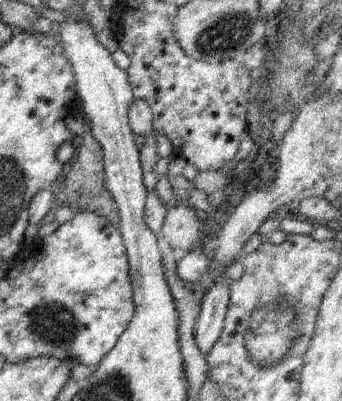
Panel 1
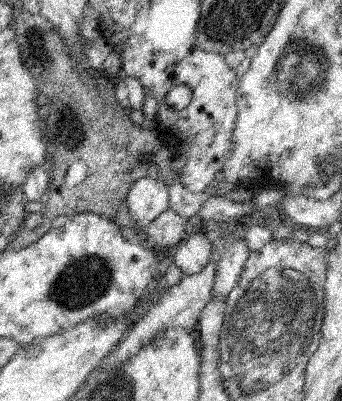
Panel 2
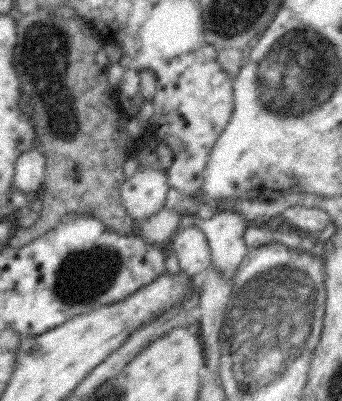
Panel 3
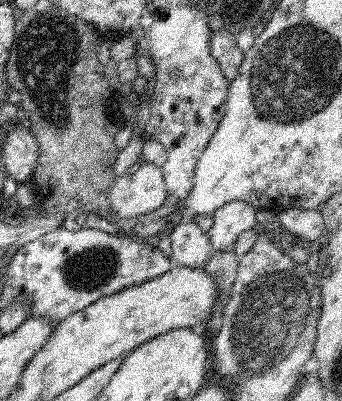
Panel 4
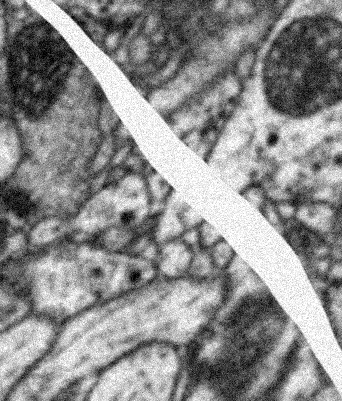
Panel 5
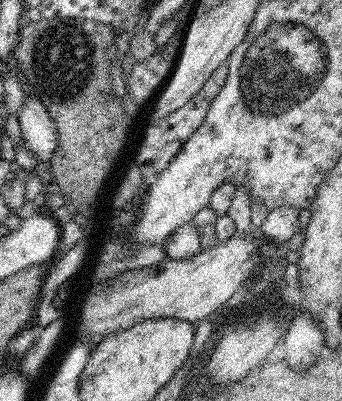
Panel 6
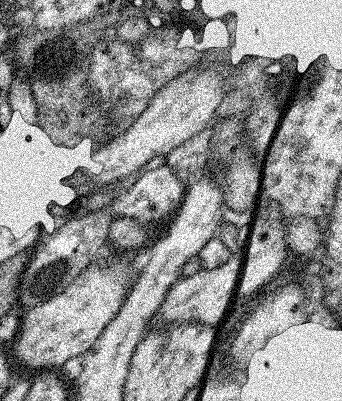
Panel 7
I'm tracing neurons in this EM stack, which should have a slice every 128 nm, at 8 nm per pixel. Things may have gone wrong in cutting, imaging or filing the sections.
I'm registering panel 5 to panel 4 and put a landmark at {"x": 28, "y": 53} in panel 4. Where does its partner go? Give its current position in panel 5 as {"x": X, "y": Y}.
{"x": 20, "y": 59}

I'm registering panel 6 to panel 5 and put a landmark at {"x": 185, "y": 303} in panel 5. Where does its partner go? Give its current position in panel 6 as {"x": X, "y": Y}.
{"x": 196, "y": 283}

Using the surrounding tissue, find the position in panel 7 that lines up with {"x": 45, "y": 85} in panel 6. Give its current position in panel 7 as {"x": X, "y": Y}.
{"x": 36, "y": 81}

